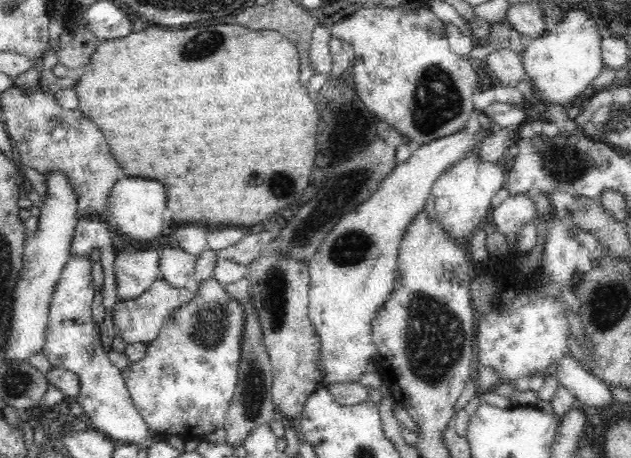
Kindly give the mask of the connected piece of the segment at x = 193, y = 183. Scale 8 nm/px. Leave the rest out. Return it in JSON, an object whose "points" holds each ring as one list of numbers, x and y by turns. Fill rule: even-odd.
{"points":[[219,23,219,25,209,25,209,27,195,27,195,29,159,29,159,27,149,27,149,29,143,29,143,31,137,31,135,33,130,33,127,37,122,37,121,39,105,39,102,40,97,49,93,51,91,57,88,58,88,63,84,65,83,74,76,79,74,90,78,95,78,102,80,108,83,110,83,115,87,116,88,119,93,120,97,123,97,127,103,133,105,133,105,139,109,141,109,147,111,147,111,155,123,165,125,173,131,175,131,177,151,177,151,179,157,179,161,181,165,187,167,187,167,207,171,209,173,215,168,215,173,217,175,221,183,221,183,223,197,223,197,225,217,225,217,227,229,227,231,223,233,225,257,225,259,221,271,217,273,213,277,213,281,207,297,201,301,197,301,193,305,191,305,187,309,185,309,177,311,177,311,171,313,171,313,161,315,161,315,155,317,155,317,127,319,127,319,111,317,111,317,105,313,103,313,99,309,99,309,90,306,86,301,84,299,79,299,65,300,65,300,52,295,47,295,44,291,43,287,37,281,35,279,32,274,32,271,30,261,30,256,32,255,30,244,28,240,25],[197,49,213,49,213,51,207,51,207,53,199,53]]}

